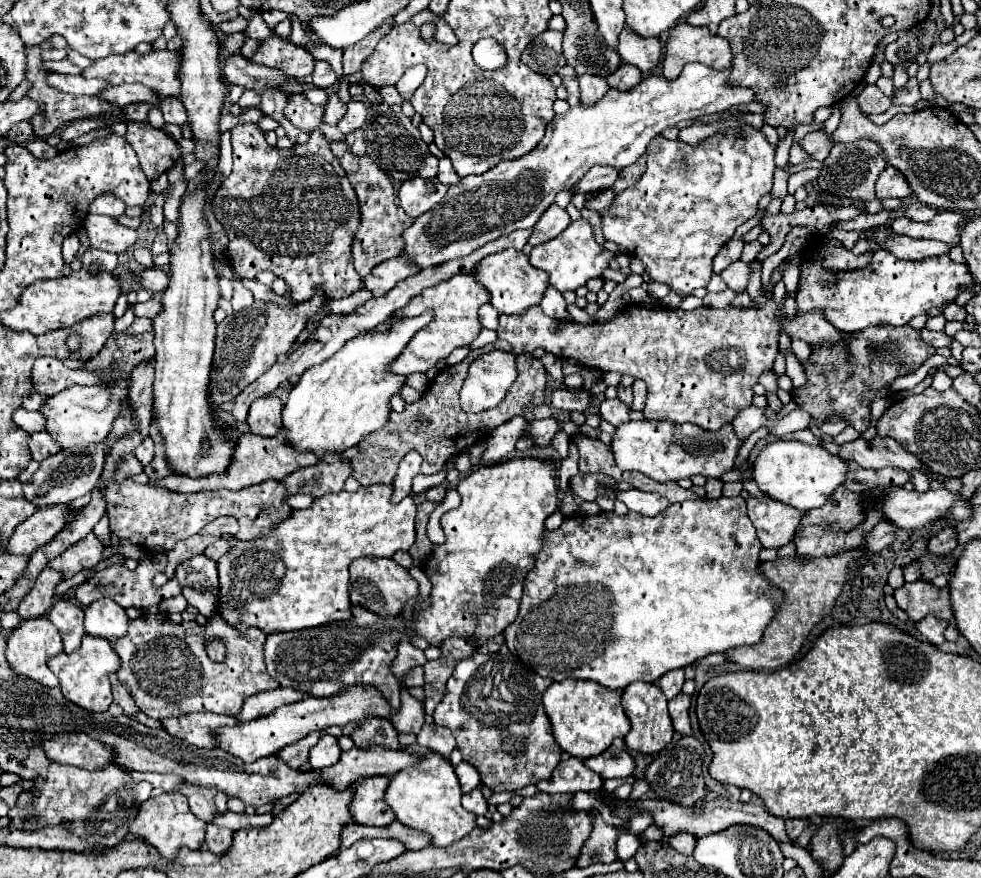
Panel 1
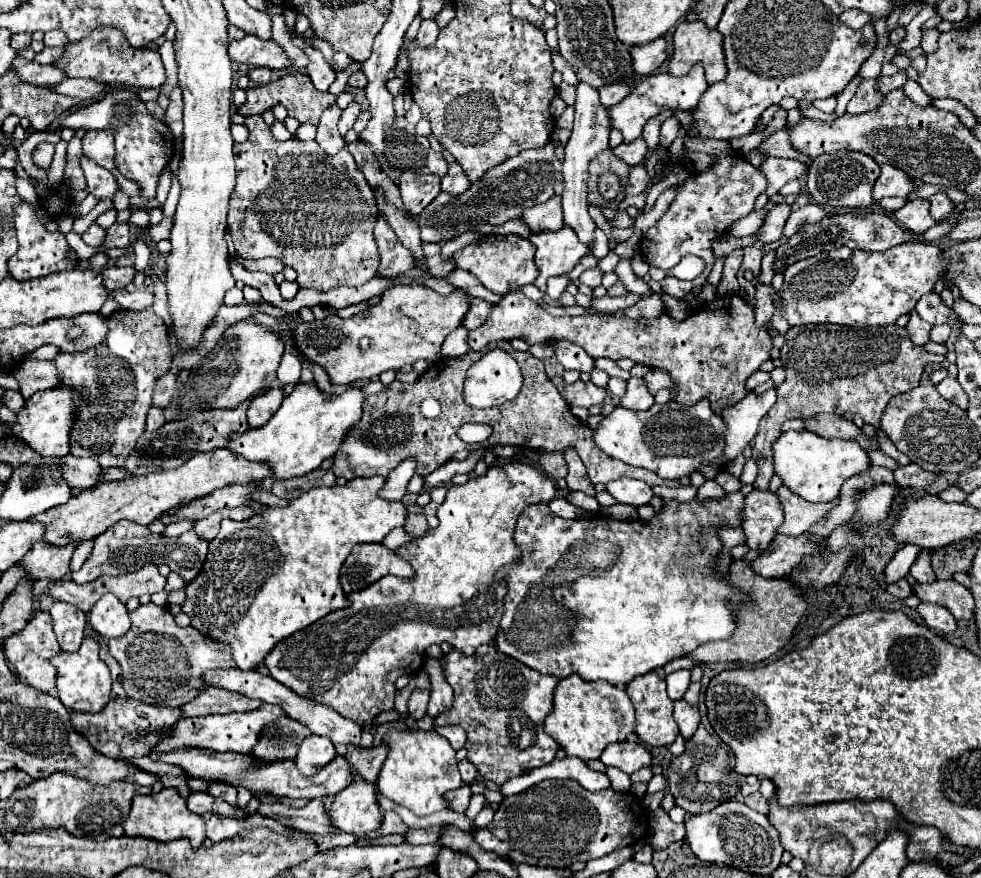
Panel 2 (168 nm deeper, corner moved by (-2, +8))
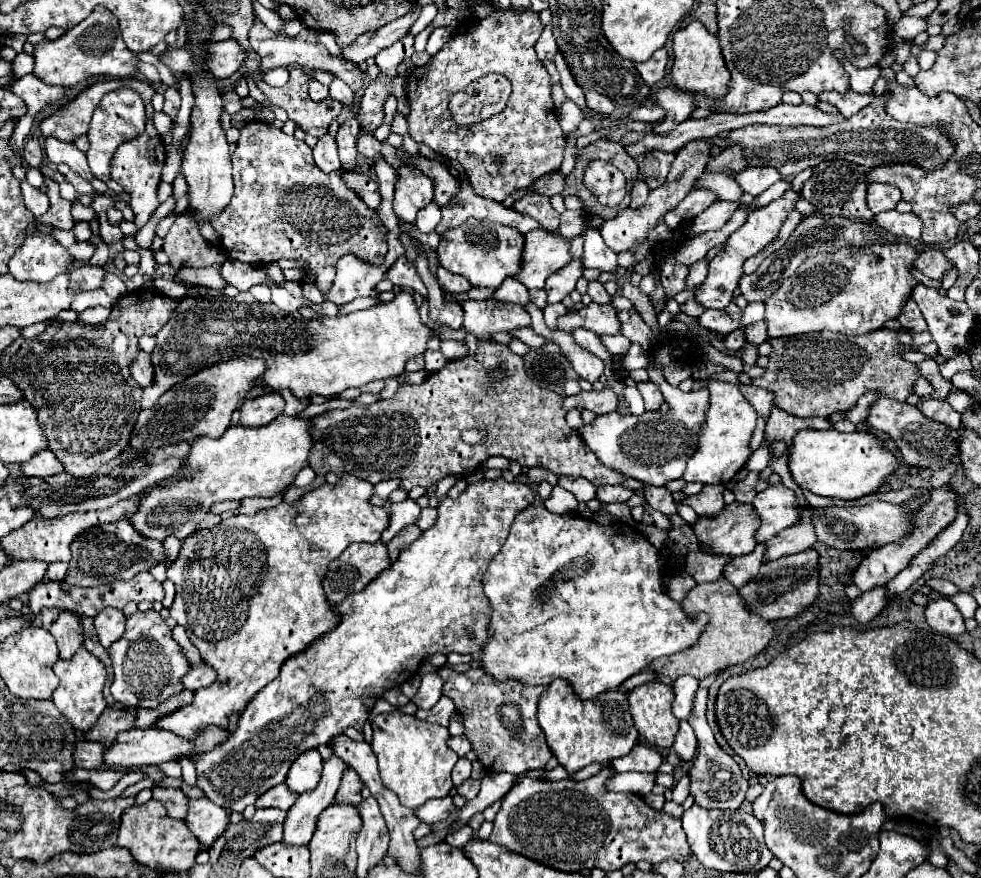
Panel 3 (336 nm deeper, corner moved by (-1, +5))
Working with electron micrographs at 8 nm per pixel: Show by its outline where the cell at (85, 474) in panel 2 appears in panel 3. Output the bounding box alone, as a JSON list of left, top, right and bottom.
[21,449,63,477]

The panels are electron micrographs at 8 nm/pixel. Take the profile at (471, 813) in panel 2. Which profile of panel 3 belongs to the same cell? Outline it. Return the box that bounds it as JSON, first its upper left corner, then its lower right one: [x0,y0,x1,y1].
[443,825,473,847]

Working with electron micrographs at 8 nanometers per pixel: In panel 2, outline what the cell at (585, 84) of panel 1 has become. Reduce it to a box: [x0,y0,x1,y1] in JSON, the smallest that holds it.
[562,82,610,244]

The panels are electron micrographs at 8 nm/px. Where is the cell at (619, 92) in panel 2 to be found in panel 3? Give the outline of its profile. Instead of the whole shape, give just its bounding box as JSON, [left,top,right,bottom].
[585,91,615,115]

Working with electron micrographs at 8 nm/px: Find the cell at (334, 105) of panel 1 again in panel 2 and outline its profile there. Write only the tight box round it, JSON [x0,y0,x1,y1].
[316,104,346,154]

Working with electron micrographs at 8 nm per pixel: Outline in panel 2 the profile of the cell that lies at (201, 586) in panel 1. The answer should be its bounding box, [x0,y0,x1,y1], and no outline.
[72,522,208,584]

